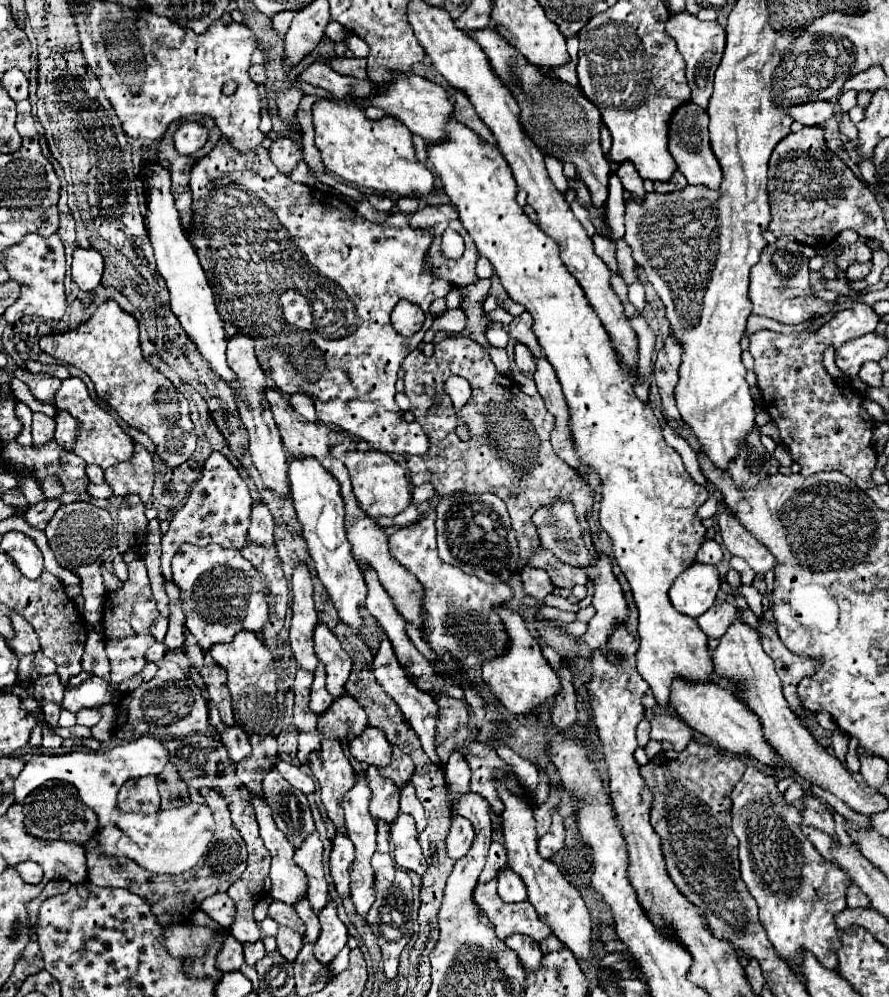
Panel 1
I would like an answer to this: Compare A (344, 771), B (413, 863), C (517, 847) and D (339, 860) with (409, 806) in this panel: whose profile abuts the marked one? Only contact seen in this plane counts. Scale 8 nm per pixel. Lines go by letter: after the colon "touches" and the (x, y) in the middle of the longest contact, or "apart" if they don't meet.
A: apart
B: touches (413, 820)
C: apart
D: apart

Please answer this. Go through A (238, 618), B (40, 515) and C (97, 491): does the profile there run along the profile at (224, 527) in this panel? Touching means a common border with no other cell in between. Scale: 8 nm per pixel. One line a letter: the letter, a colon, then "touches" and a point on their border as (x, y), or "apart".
A: touches (197, 545)
B: apart
C: apart

